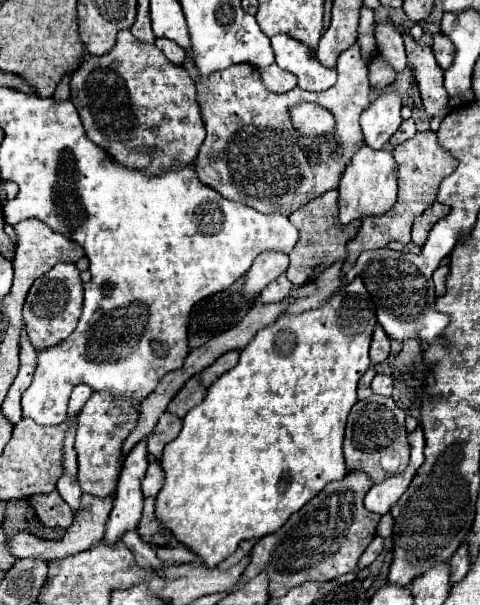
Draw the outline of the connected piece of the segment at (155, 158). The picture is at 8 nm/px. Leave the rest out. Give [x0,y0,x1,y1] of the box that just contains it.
[71,29,205,173]

